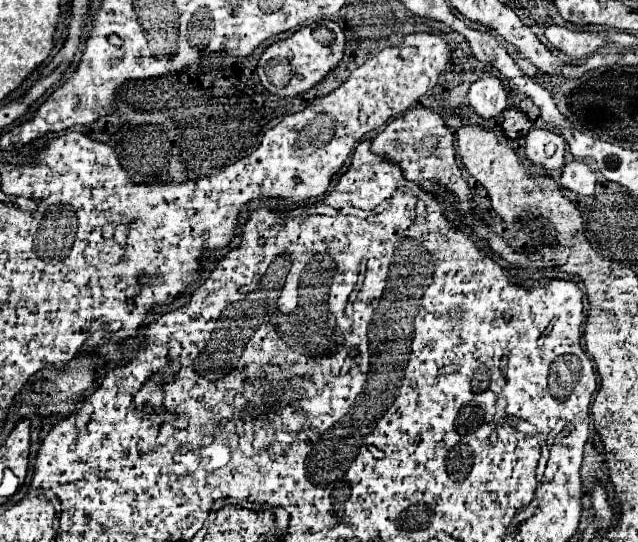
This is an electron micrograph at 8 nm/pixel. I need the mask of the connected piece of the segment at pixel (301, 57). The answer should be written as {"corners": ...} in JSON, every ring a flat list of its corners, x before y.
{"corners":[[328,20,328,28,324,26,302,26,296,34,286,40,274,42,262,54,256,74,262,80,262,86,276,96,294,98,312,90,318,82,322,82,344,58,346,52,346,36,338,22]]}

